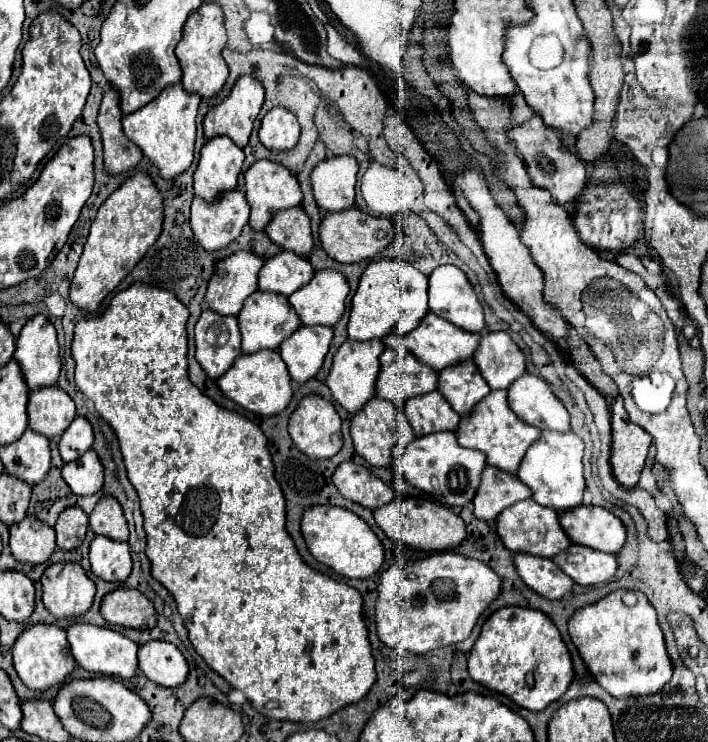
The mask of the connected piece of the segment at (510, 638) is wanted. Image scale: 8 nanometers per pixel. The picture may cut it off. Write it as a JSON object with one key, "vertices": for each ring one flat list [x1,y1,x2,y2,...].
{"vertices":[[502,607,482,625,482,633,468,653,468,673,488,689,510,697,528,711,542,711,572,683,570,653,548,615,526,607]]}

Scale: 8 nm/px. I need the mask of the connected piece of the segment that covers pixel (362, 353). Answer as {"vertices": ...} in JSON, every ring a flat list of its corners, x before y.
{"vertices":[[346,339,340,349,334,355,332,361,332,369,330,375,326,379,326,385,332,391,332,397,348,411,348,413,356,413,362,409,364,403,368,403,370,397,376,395,376,377,378,377,378,357,384,351,384,345,380,345,380,341,352,341]]}

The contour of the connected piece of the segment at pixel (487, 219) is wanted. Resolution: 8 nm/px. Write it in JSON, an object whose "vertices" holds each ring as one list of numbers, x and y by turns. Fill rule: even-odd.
{"vertices":[[466,171,456,179,456,185,462,189,464,197,470,201,470,205,476,209,476,213,480,215,480,239,484,245,484,253,490,259,492,269,498,275,498,283,504,291,504,295,520,309,524,311,532,323,544,333,548,335,550,341,558,343,560,339,568,337,568,323,560,317,560,313,556,313,556,309,552,309,546,301,544,301,544,275,540,271,540,267,536,265,536,261,530,255,530,249,520,241,520,233,516,229,516,225,504,215,504,211,494,203,486,181,476,173,476,171]]}

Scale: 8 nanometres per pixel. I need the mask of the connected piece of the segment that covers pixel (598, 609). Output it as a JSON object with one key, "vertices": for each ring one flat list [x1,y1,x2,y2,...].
{"vertices":[[622,589,612,591,600,601,574,611,568,621,568,633,588,671,608,693,614,697,656,693,672,677,672,663,656,621,656,611,640,591,636,591,636,605,626,607,622,593]]}

